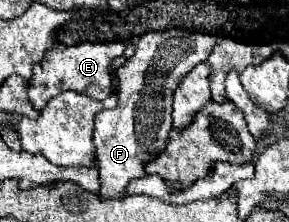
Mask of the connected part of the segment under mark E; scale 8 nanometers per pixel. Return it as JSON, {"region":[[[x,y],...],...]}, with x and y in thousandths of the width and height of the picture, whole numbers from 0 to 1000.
{"region":[[[377,189],[377,198],[260,198],[260,207],[183,207],[156,234],[149,270],[114,297],[114,342],[100,360],[100,450],[121,495],[142,495],[163,450],[183,432],[225,414],[225,405],[260,405],[301,432],[322,432],[329,450],[356,450],[384,414],[384,333],[377,297],[384,270],[419,252],[433,225],[426,189]]]}

